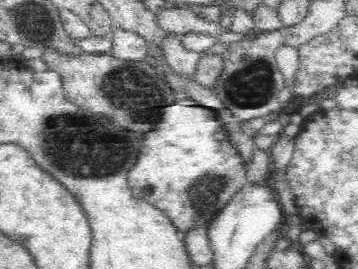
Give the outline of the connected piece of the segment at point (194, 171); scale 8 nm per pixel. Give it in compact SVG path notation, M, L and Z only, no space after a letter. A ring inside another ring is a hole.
M176 102L166 106L156 127L143 135L138 161L127 180L135 197L159 209L181 233L186 234L196 228L210 227L238 188L247 181L247 164L246 157L235 144L231 130L216 110L198 105L184 106Z

